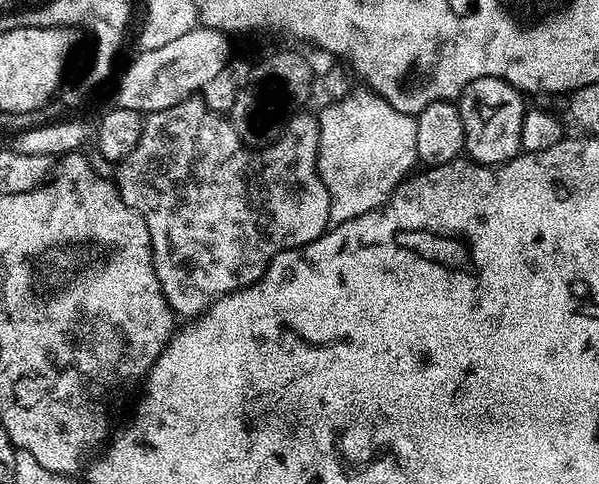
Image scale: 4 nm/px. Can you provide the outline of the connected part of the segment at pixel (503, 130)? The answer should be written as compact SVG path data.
M494 76L475 78L465 87L456 105L463 118L465 152L472 163L496 166L518 156L521 152L519 130L523 130L523 118L527 111L524 99L526 97L518 89Z

